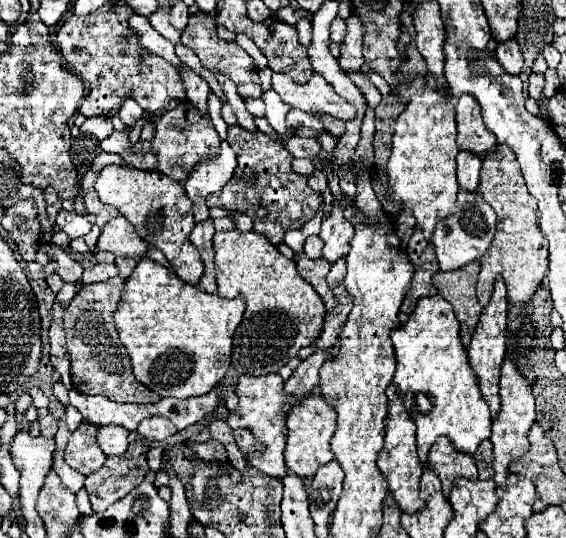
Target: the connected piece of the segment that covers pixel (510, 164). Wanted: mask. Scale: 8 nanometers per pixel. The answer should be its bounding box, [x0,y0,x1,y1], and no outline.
[478,145,548,307]

